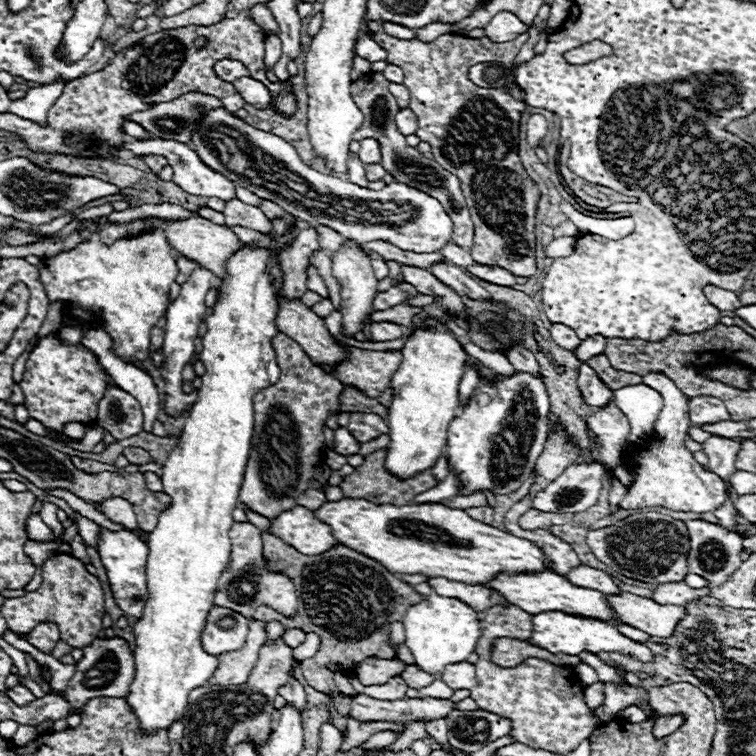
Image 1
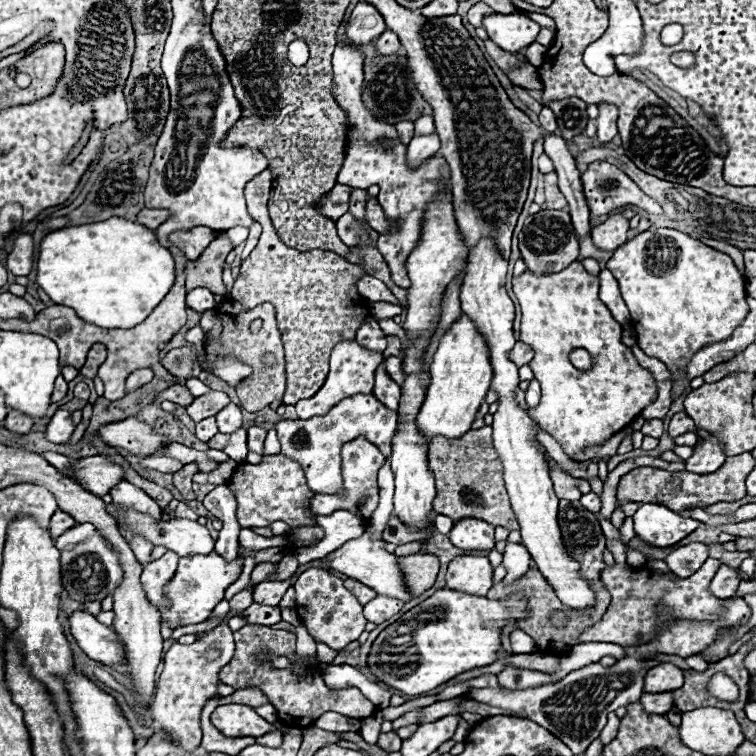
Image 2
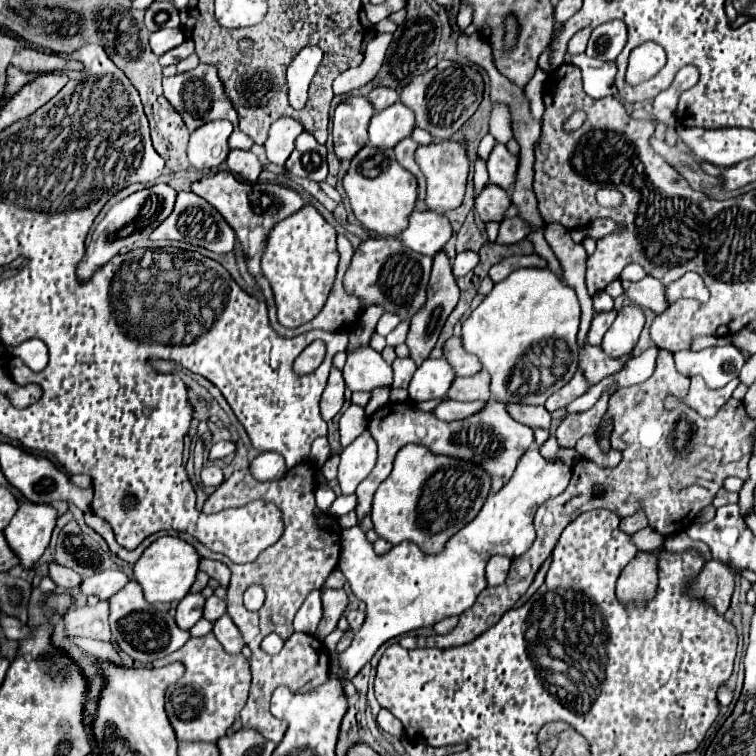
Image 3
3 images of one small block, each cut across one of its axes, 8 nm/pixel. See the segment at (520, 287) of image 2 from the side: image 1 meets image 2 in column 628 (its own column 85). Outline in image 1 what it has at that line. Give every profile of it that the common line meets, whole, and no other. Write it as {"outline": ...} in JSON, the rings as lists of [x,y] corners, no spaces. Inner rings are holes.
{"outline":[[[50,334],[42,338],[28,356],[20,388],[24,392],[24,406],[28,408],[30,418],[48,428],[62,430],[66,422],[92,424],[96,420],[98,400],[104,396],[106,380],[110,380],[110,376],[100,368],[94,352],[84,346],[62,346],[58,334]]]}

